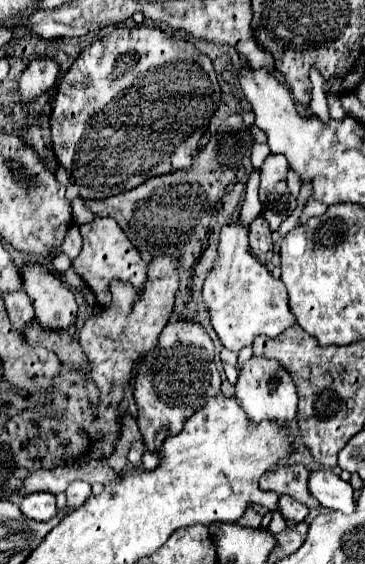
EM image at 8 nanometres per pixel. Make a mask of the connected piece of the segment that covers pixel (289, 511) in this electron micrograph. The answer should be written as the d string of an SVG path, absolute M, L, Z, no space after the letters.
M279 496L279 510L285 520L291 522L303 522L309 516L309 508L293 500L291 496Z

